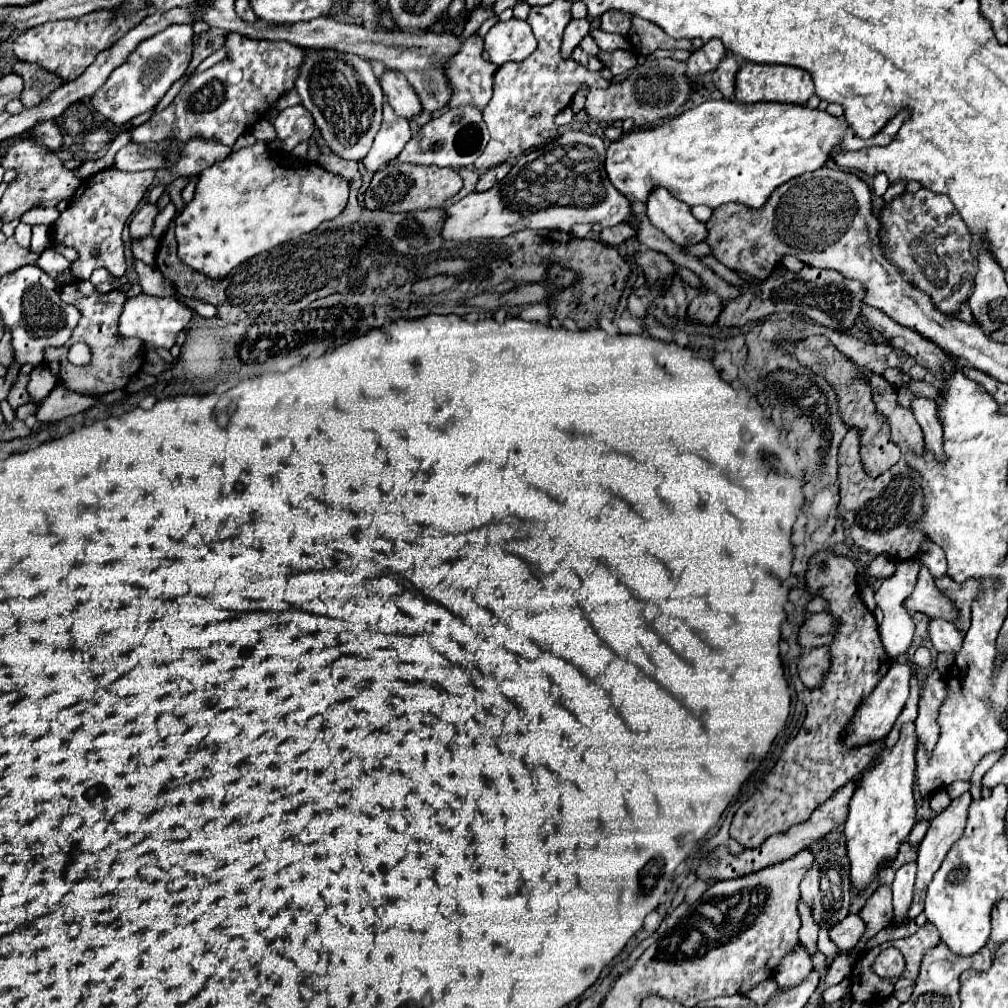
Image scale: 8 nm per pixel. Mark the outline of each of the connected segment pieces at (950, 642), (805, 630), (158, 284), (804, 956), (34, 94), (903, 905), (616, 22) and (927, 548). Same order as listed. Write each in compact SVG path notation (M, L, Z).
M937 617L937 619L929 619L929 639L933 647L941 653L959 653L963 635L955 629L951 621Z
M815 613L811 617L807 617L803 621L803 625L799 627L799 635L797 635L797 643L805 649L813 649L813 647L821 647L821 645L829 645L833 633L835 633L835 625L837 621L829 615L829 613Z
M135 261L135 269L139 273L139 283L141 283L145 295L155 295L155 297L173 297L175 295L173 285L169 285L169 281L165 281L165 277L161 277L161 273L155 267Z
M797 945L781 959L775 973L775 981L781 989L789 989L797 985L797 981L803 981L803 977L809 975L811 969L813 969L813 963L807 949L803 945Z
M15 63L13 73L17 73L23 79L23 91L21 91L21 103L25 107L37 105L37 101L43 101L53 89L61 87L61 79L47 73L39 65L33 63Z
M907 863L903 865L893 879L893 907L895 907L895 915L903 917L909 909L909 901L913 899L913 885L915 885L915 871L917 865L915 863Z
M609 11L601 17L601 29L607 33L619 33L619 35L627 35L627 31L631 29L631 17L629 13L621 13L621 11Z
M926 539L920 546L920 561L929 569L934 578L946 576L947 562L944 551L930 539Z

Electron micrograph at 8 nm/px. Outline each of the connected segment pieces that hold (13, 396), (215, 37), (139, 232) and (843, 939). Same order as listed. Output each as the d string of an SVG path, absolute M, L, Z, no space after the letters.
M19 375L19 377L13 381L11 391L9 391L9 395L7 395L7 401L13 409L17 409L17 407L21 407L21 405L25 405L25 403L31 401L31 397L29 397L29 393L27 393L27 383L29 383L29 375Z
M213 29L207 31L207 33L201 33L201 35L195 35L195 49L193 49L193 61L187 69L187 75L191 75L197 65L207 59L211 53L215 53L217 49L223 47L223 41L225 41L225 33L221 29Z
M143 203L141 209L139 209L139 211L133 215L133 219L131 219L131 225L129 225L131 235L133 235L133 237L145 237L145 235L149 235L151 229L153 229L151 223L155 221L157 213L159 213L157 205Z
M847 915L845 921L839 921L829 929L829 939L843 951L847 953L851 947L857 945L861 935L865 933L865 923L859 915Z

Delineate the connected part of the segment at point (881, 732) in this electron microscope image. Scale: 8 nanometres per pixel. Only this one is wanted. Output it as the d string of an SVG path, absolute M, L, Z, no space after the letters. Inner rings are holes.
M907 661L893 663L887 675L879 681L879 685L873 689L873 693L865 699L865 703L859 705L857 715L849 725L845 727L845 743L847 745L869 745L875 741L881 741L887 737L891 727L895 725L907 697L909 697L909 679L911 679L911 665Z

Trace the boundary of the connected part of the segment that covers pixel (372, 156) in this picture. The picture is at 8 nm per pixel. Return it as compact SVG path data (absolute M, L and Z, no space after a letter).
M385 101L383 103L383 125L375 137L375 143L369 155L363 159L365 169L375 173L381 169L381 165L397 159L397 153L403 151L407 141L409 141L409 121L405 117L397 117L391 105Z

